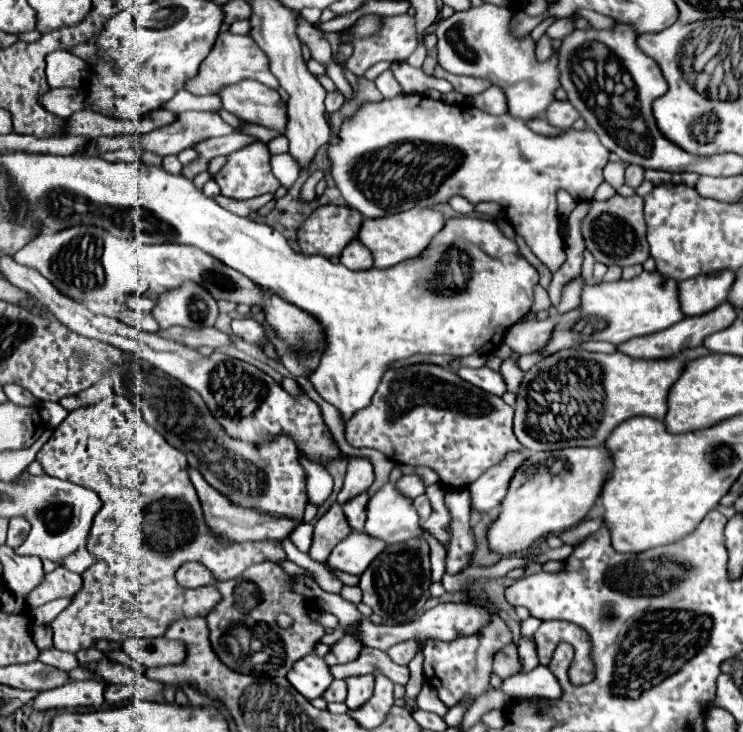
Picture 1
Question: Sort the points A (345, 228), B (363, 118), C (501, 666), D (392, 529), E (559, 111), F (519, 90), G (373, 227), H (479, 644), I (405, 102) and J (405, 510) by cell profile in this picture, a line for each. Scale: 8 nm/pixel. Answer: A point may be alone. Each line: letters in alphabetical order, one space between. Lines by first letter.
A
B I
C
D J
E
F
G
H

